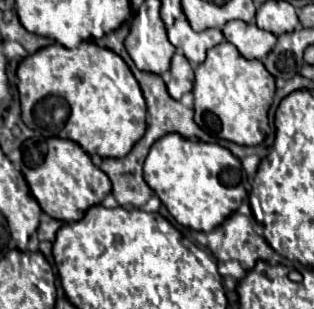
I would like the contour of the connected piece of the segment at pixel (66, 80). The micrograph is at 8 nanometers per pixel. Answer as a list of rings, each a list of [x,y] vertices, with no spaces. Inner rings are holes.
[[[60,42],[54,43],[59,44],[52,44],[52,46],[46,46],[46,48],[40,48],[38,52],[34,52],[34,54],[30,54],[30,56],[26,56],[26,58],[20,62],[20,66],[18,66],[18,80],[20,80],[20,82],[18,82],[18,92],[20,92],[23,122],[29,128],[41,132],[39,127],[35,125],[33,117],[34,104],[36,104],[36,100],[40,100],[40,98],[44,98],[44,96],[48,96],[48,94],[56,94],[56,96],[62,96],[62,98],[70,104],[70,116],[68,116],[66,126],[64,126],[64,136],[66,136],[66,138],[70,138],[70,140],[74,140],[76,144],[80,144],[83,150],[90,155],[98,154],[98,156],[102,156],[102,158],[122,158],[122,156],[126,156],[126,154],[132,150],[132,146],[134,146],[134,144],[144,136],[144,130],[146,130],[146,102],[144,102],[142,90],[140,90],[140,86],[138,86],[136,78],[132,76],[130,68],[126,66],[126,62],[124,62],[116,52],[112,52],[112,50],[108,50],[108,48],[100,48],[100,46],[92,44],[92,42],[80,42],[76,48],[66,48],[66,46],[62,46]]]

